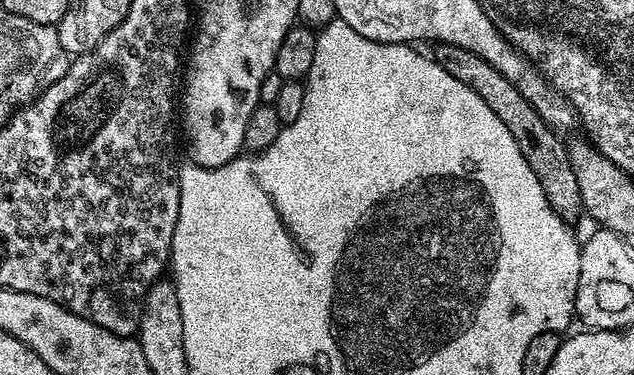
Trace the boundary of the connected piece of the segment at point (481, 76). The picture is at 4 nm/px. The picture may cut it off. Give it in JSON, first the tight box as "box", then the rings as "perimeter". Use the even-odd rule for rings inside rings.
{"box":[433,44,583,220],"perimeter":[[[438,44],[433,47],[433,50],[434,62],[440,64],[444,68],[444,72],[448,72],[448,76],[460,80],[460,84],[468,84],[468,88],[472,88],[488,104],[488,108],[492,108],[492,112],[496,112],[500,116],[504,126],[512,132],[512,136],[520,144],[520,152],[524,156],[524,160],[528,160],[532,172],[536,172],[536,176],[544,188],[544,194],[548,196],[551,208],[560,217],[567,220],[573,220],[577,214],[581,215],[583,209],[580,184],[576,184],[576,172],[570,163],[570,151],[567,143],[565,141],[562,143],[558,139],[561,138],[559,131],[555,130],[553,126],[549,126],[540,116],[540,112],[536,112],[536,108],[532,108],[532,104],[528,104],[528,100],[524,100],[524,96],[520,96],[520,92],[514,87],[512,80],[508,80],[503,74],[496,72],[496,68],[492,68],[492,64],[488,64],[488,60],[484,60],[484,56],[476,56],[476,52],[468,52],[468,48],[460,48],[456,44],[447,46]]]}

